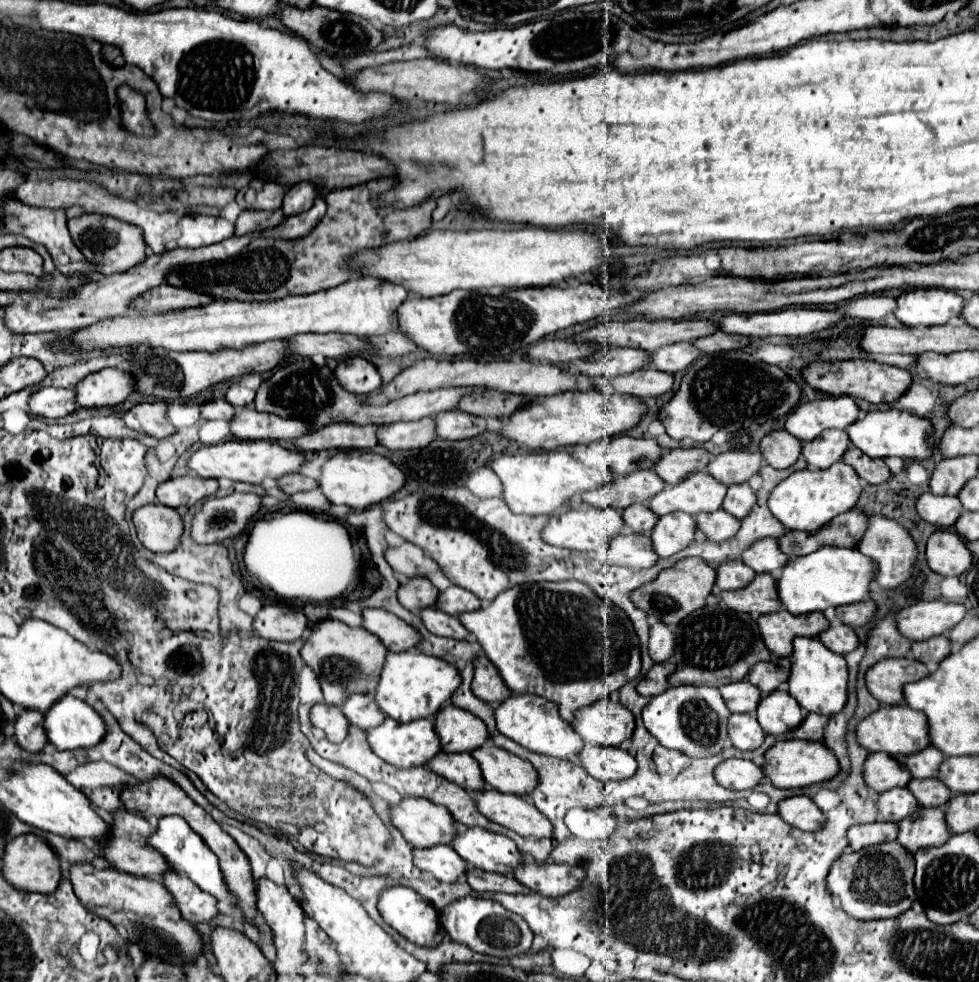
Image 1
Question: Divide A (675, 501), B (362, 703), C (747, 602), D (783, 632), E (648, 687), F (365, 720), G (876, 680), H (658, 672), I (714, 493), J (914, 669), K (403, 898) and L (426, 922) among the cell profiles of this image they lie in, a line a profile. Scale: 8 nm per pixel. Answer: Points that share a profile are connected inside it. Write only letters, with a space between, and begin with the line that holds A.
A I
B F
C
D
E H
G J
K L

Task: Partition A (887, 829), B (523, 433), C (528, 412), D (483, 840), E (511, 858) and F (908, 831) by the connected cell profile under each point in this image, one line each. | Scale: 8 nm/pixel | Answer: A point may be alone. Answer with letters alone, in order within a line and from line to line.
A
B C
D E
F

